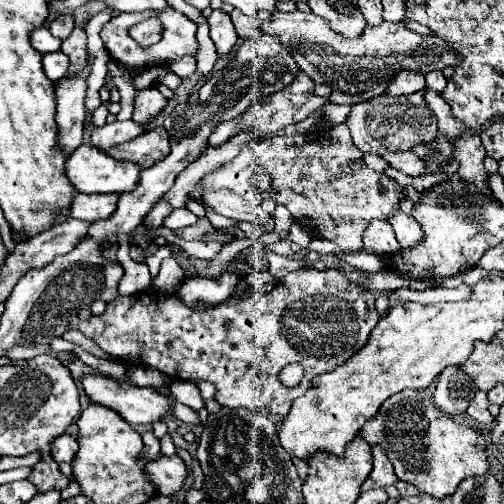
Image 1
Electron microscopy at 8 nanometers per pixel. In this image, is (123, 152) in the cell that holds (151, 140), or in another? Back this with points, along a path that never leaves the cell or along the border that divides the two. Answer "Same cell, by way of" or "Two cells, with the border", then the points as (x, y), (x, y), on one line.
Same cell, by way of (139, 148)

